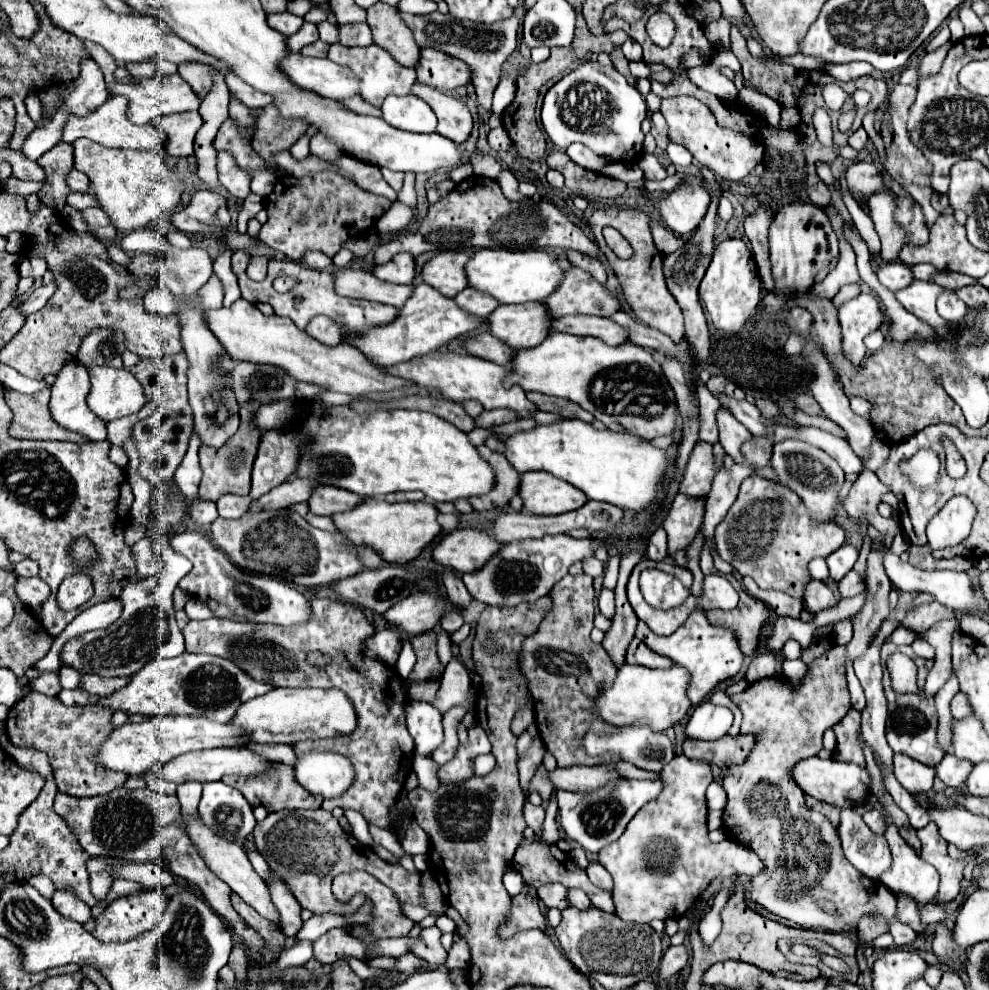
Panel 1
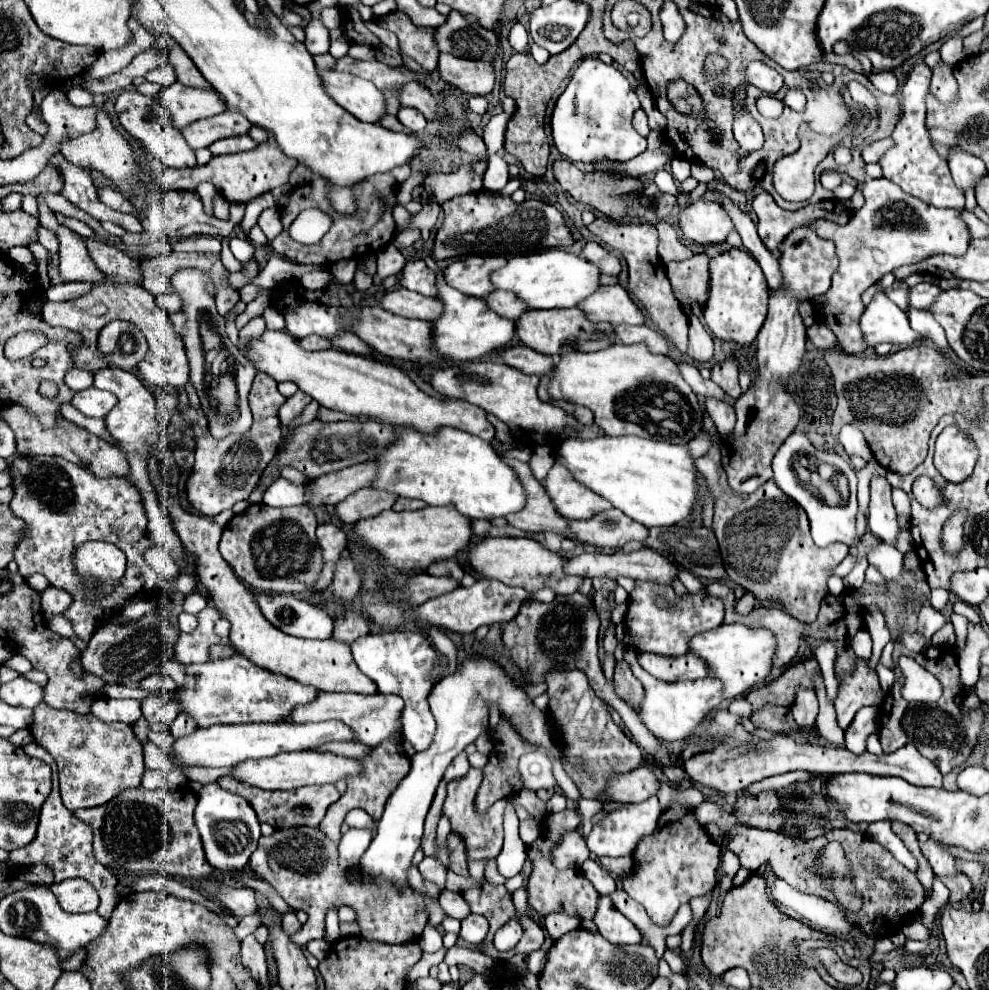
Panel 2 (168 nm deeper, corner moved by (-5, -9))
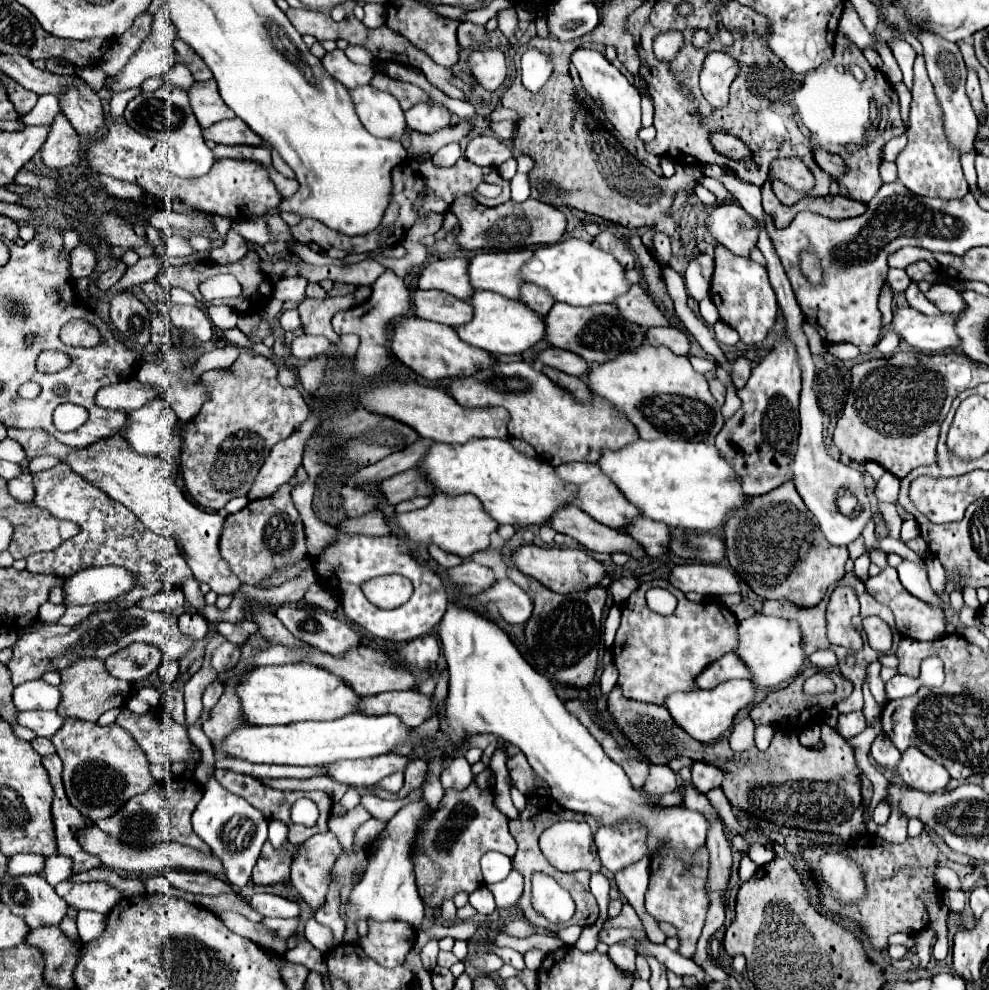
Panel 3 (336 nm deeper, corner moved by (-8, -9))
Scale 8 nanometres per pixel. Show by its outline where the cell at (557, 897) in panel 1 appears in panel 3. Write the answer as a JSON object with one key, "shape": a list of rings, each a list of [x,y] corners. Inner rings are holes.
{"shape":[[[570,925],[570,927],[562,927],[562,929],[558,931],[558,937],[570,947],[570,945],[574,945],[574,943],[578,941],[580,933],[582,933],[582,927],[578,927],[578,925]]]}

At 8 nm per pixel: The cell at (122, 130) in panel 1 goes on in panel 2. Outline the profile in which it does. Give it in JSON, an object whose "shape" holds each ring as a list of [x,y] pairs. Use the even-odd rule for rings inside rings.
{"shape":[[[131,89],[129,97],[127,95],[117,97],[115,111],[117,111],[117,117],[119,117],[121,125],[123,125],[123,129],[133,139],[141,141],[145,145],[145,151],[151,153],[155,159],[163,161],[167,167],[173,167],[173,169],[195,167],[195,153],[189,149],[189,145],[181,137],[179,129],[169,123],[167,115],[165,115],[165,109],[157,107],[157,97],[145,97],[141,93],[137,93],[135,89]]]}

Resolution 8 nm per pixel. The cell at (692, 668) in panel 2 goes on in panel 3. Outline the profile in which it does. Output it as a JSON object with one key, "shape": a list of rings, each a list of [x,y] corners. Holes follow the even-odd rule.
{"shape":[[[728,653],[710,667],[706,667],[702,675],[696,679],[696,685],[700,689],[714,689],[716,685],[728,679],[750,679],[750,669],[736,653]]]}

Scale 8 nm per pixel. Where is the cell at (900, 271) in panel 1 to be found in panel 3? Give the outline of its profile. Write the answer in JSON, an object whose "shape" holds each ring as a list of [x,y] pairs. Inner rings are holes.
{"shape":[[[946,283],[932,285],[932,289],[926,293],[926,297],[942,311],[942,313],[962,313],[966,309],[966,301],[962,299],[962,293]]]}

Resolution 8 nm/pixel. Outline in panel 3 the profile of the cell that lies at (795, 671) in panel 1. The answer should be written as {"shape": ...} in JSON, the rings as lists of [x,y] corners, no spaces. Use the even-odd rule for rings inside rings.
{"shape":[[[812,725],[812,727],[804,729],[804,731],[800,733],[800,743],[802,743],[804,747],[808,747],[808,749],[818,747],[818,743],[820,743],[820,725]]]}

